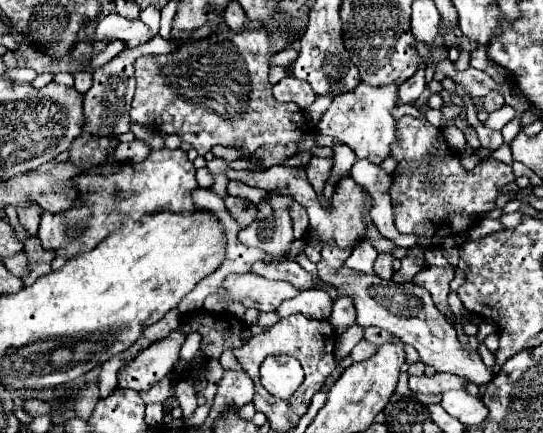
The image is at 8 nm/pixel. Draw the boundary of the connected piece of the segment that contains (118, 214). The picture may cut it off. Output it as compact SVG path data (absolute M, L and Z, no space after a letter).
M158 149L140 163L126 163L116 173L100 175L78 175L74 177L78 187L78 203L74 203L72 219L58 219L58 215L42 211L38 237L44 249L68 251L68 255L80 255L92 251L112 231L122 227L126 219L138 219L152 215L160 209L174 213L192 215L196 205L192 203L192 191L198 189L196 169L182 149Z

